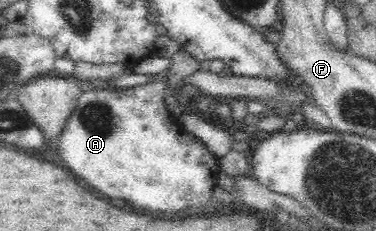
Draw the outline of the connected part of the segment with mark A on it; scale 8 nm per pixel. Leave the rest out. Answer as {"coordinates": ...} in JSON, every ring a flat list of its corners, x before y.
{"coordinates":[[164,78,117,92,92,87,84,90,60,133,60,157,66,167,72,169,74,175,82,177,90,187,108,197,126,199,134,205,134,209,174,215,188,213,190,209,214,213,218,207,214,205,212,189,216,188,220,173,219,159,202,140,184,130,178,119,166,110,163,96,168,84,169,81]]}

